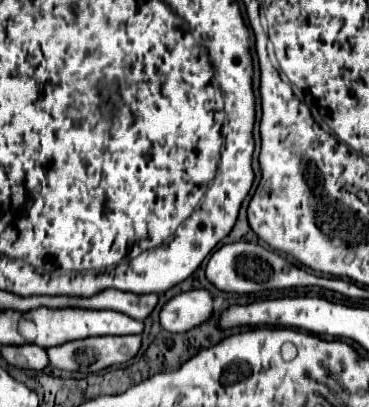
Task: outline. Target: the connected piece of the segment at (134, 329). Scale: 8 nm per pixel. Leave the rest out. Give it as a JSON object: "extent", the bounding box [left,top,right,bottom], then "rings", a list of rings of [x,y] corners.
{"extent":[23,308,143,348],"rings":[[[37,308],[33,312],[27,312],[23,316],[25,320],[31,320],[39,328],[39,336],[35,340],[41,348],[53,348],[61,346],[71,340],[83,340],[89,336],[127,336],[127,334],[141,334],[143,322],[133,320],[125,314],[113,312],[113,310],[79,310],[79,308],[65,308],[65,310],[51,310],[51,308]]]}

